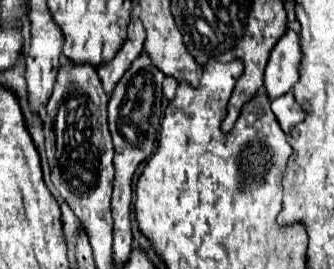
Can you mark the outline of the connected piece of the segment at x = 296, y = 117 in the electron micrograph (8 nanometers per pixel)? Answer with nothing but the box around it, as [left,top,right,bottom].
[272,92,306,134]

